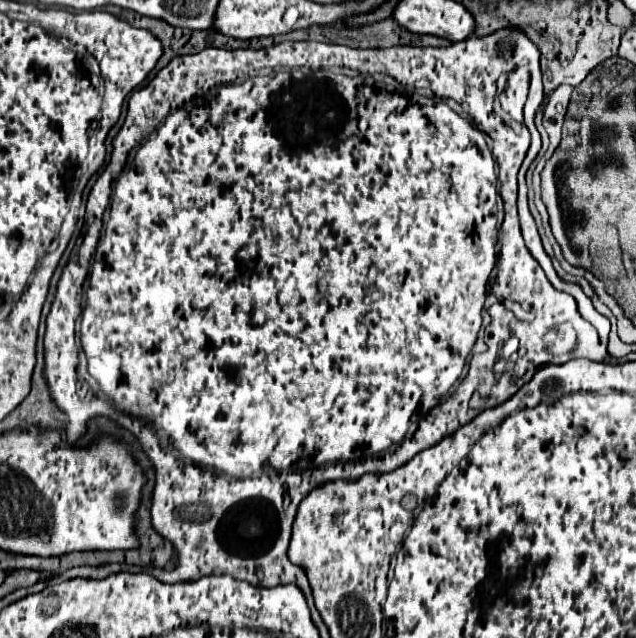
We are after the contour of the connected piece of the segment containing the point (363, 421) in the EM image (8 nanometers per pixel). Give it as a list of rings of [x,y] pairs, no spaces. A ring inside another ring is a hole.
[[[507,28],[507,30],[499,30],[499,32],[495,32],[495,34],[491,34],[491,36],[485,36],[485,38],[477,38],[477,36],[471,36],[471,38],[467,38],[467,40],[463,40],[463,42],[457,42],[457,44],[451,44],[451,46],[447,46],[447,48],[415,48],[415,46],[393,46],[393,48],[385,48],[385,50],[379,50],[379,52],[373,52],[373,50],[355,50],[355,48],[349,48],[349,46],[337,46],[337,44],[321,44],[321,42],[281,42],[281,44],[277,44],[277,46],[271,46],[271,48],[263,48],[263,50],[223,50],[223,48],[205,48],[205,50],[201,50],[201,52],[197,52],[197,54],[187,54],[187,56],[179,56],[179,58],[173,58],[173,60],[171,60],[171,62],[169,62],[169,64],[167,64],[167,66],[165,66],[165,68],[163,68],[163,70],[159,70],[159,72],[157,72],[157,76],[155,76],[155,78],[153,78],[153,80],[151,80],[151,82],[149,82],[149,84],[147,84],[147,86],[145,86],[145,88],[141,88],[141,90],[137,90],[137,92],[135,92],[135,94],[132,94],[132,96],[131,96],[131,100],[129,100],[129,114],[127,114],[127,120],[125,120],[125,126],[123,126],[123,130],[121,130],[121,132],[118,132],[118,133],[117,133],[117,135],[116,135],[116,136],[115,136],[115,137],[114,137],[114,139],[113,139],[113,141],[112,141],[112,144],[113,144],[113,151],[112,151],[112,155],[111,155],[111,159],[110,159],[110,162],[109,162],[109,163],[108,163],[108,165],[109,165],[109,166],[107,166],[107,167],[106,167],[106,168],[105,168],[105,170],[104,170],[104,171],[103,171],[103,172],[102,172],[102,173],[101,173],[101,174],[100,174],[100,176],[99,176],[99,178],[98,178],[98,179],[97,179],[97,181],[96,181],[96,183],[95,183],[95,184],[94,184],[94,186],[93,186],[93,188],[92,188],[92,190],[91,190],[91,192],[90,192],[90,194],[89,194],[89,196],[88,196],[88,200],[87,200],[87,203],[86,203],[86,209],[87,209],[87,210],[88,210],[88,211],[92,211],[92,212],[93,212],[93,214],[94,214],[94,221],[95,221],[95,222],[100,222],[100,221],[101,221],[101,228],[102,228],[102,226],[103,226],[103,221],[102,221],[102,219],[103,219],[103,213],[104,213],[104,211],[105,211],[105,209],[106,209],[106,208],[107,208],[107,207],[108,207],[108,205],[109,205],[109,203],[110,203],[110,200],[111,200],[111,210],[109,210],[109,222],[107,222],[107,226],[105,226],[105,234],[103,234],[103,236],[101,236],[101,240],[99,240],[99,246],[97,246],[97,252],[95,252],[95,244],[97,244],[97,238],[99,238],[99,234],[91,234],[91,232],[89,232],[89,234],[85,234],[85,240],[83,240],[83,244],[81,244],[81,246],[75,246],[75,250],[73,250],[73,254],[71,254],[71,258],[69,258],[69,264],[67,264],[67,266],[65,266],[65,270],[63,270],[63,276],[61,276],[61,282],[59,282],[59,288],[57,288],[57,294],[55,294],[55,302],[53,302],[53,306],[51,306],[51,312],[49,312],[49,318],[47,318],[47,332],[45,332],[45,380],[47,380],[47,386],[49,386],[49,390],[51,390],[51,398],[53,398],[53,400],[55,400],[55,404],[57,404],[57,406],[59,406],[59,408],[61,408],[61,410],[63,410],[63,412],[67,412],[67,414],[69,414],[69,424],[67,424],[67,438],[69,438],[69,442],[73,442],[73,440],[77,440],[77,438],[79,438],[79,436],[81,436],[81,434],[83,434],[83,432],[85,432],[85,422],[87,422],[87,420],[89,420],[89,418],[91,418],[91,416],[105,416],[105,415],[106,415],[106,416],[107,416],[107,417],[109,417],[109,418],[110,418],[110,419],[112,419],[112,420],[114,420],[114,421],[115,421],[115,422],[116,422],[116,423],[117,423],[117,424],[118,424],[118,425],[119,425],[119,426],[120,426],[120,427],[122,427],[122,428],[125,428],[125,430],[127,430],[127,431],[128,431],[128,432],[129,432],[129,433],[130,433],[130,434],[131,434],[131,435],[132,435],[132,437],[133,437],[133,438],[135,438],[135,440],[136,440],[136,441],[139,441],[139,442],[140,442],[140,444],[141,444],[141,447],[140,447],[140,448],[141,448],[141,450],[142,450],[142,452],[143,452],[143,453],[145,453],[145,454],[146,454],[146,455],[147,455],[147,456],[148,456],[148,458],[151,458],[151,462],[153,462],[153,466],[155,466],[155,470],[157,470],[157,484],[155,484],[155,492],[153,492],[153,508],[151,508],[151,518],[153,518],[153,528],[155,528],[155,530],[157,530],[157,532],[159,532],[159,534],[161,534],[161,536],[163,536],[163,538],[167,538],[167,540],[171,540],[171,542],[173,542],[173,546],[175,546],[175,550],[177,550],[177,560],[179,560],[179,566],[175,566],[175,568],[173,568],[173,570],[171,570],[171,572],[155,572],[155,576],[157,576],[157,580],[161,580],[161,582],[165,582],[165,584],[177,584],[177,582],[195,582],[195,580],[197,580],[197,578],[203,578],[203,576],[223,576],[223,574],[227,574],[227,576],[233,576],[233,578],[237,578],[237,580],[247,580],[247,582],[251,582],[251,584],[255,584],[255,586],[263,586],[263,588],[273,588],[273,586],[279,586],[279,584],[295,584],[295,586],[299,586],[299,588],[301,588],[301,592],[311,592],[311,588],[309,588],[309,582],[307,582],[307,576],[305,576],[305,572],[303,572],[303,570],[301,570],[301,568],[297,568],[297,566],[295,566],[295,564],[291,564],[291,562],[289,562],[289,558],[287,558],[287,546],[289,546],[289,538],[291,538],[291,524],[293,524],[293,518],[295,518],[295,510],[297,510],[297,506],[299,506],[299,502],[301,502],[301,500],[303,500],[303,498],[305,498],[305,496],[307,496],[307,494],[309,494],[309,490],[313,490],[313,488],[315,488],[315,486],[319,486],[319,484],[321,484],[321,482],[331,482],[331,480],[357,480],[357,478],[361,478],[361,476],[363,476],[363,474],[365,474],[365,472],[391,472],[391,470],[395,470],[395,468],[397,468],[397,466],[401,466],[401,464],[405,464],[405,462],[407,462],[407,460],[411,460],[411,458],[413,458],[413,456],[415,456],[415,454],[417,454],[417,452],[421,452],[421,450],[423,450],[423,448],[429,448],[429,446],[433,446],[433,444],[437,444],[437,442],[439,442],[439,440],[437,440],[437,438],[429,438],[429,434],[425,434],[425,430],[415,430],[415,432],[413,432],[413,434],[407,434],[407,430],[409,430],[409,428],[411,428],[411,424],[413,424],[413,422],[419,422],[419,420],[421,420],[421,418],[423,418],[423,410],[425,410],[425,406],[421,406],[421,402],[425,402],[425,390],[429,390],[429,394],[437,394],[437,402],[439,402],[439,400],[441,400],[441,398],[443,398],[443,396],[447,396],[447,392],[449,392],[449,390],[451,390],[451,386],[453,386],[453,384],[455,384],[455,382],[457,382],[457,378],[459,378],[459,374],[461,374],[461,370],[463,370],[463,364],[465,364],[465,358],[467,358],[467,356],[469,356],[469,354],[471,354],[471,348],[473,348],[473,344],[475,344],[475,340],[477,340],[477,332],[479,332],[479,328],[481,328],[481,310],[483,310],[483,304],[485,304],[485,298],[487,298],[487,286],[489,286],[489,296],[491,296],[491,298],[489,298],[489,302],[493,302],[493,304],[495,304],[495,306],[493,306],[493,308],[491,308],[491,310],[489,310],[489,312],[491,312],[491,314],[493,314],[493,318],[495,318],[495,320],[499,320],[499,318],[497,318],[497,316],[501,316],[501,314],[505,314],[505,326],[507,326],[507,328],[509,328],[509,330],[511,330],[511,332],[513,332],[513,334],[515,334],[515,336],[517,336],[517,338],[519,338],[519,340],[521,340],[521,344],[519,344],[519,352],[521,352],[521,356],[519,356],[519,352],[517,352],[517,358],[521,358],[521,360],[517,360],[517,362],[515,362],[515,368],[513,368],[513,392],[517,392],[517,388],[521,388],[521,384],[523,384],[523,382],[529,382],[529,380],[531,380],[531,378],[533,378],[533,374],[535,374],[535,372],[537,372],[537,370],[539,370],[539,368],[543,368],[543,366],[547,366],[547,364],[563,364],[563,362],[567,362],[567,360],[571,360],[571,358],[589,358],[589,360],[597,360],[597,346],[601,346],[601,344],[599,344],[599,338],[597,338],[597,332],[595,332],[595,328],[591,328],[591,326],[589,326],[589,324],[587,324],[587,322],[583,322],[583,318],[581,318],[581,314],[579,314],[579,312],[577,312],[577,304],[575,304],[575,298],[573,298],[573,296],[569,296],[569,294],[563,294],[563,292],[557,292],[557,290],[555,290],[555,288],[553,288],[553,286],[551,286],[551,282],[549,282],[549,280],[547,280],[547,278],[545,278],[545,274],[543,274],[543,270],[541,270],[541,268],[539,268],[539,264],[537,264],[537,262],[535,262],[535,260],[533,260],[533,256],[531,256],[531,254],[529,254],[529,250],[525,250],[525,242],[523,242],[523,238],[521,238],[521,228],[519,228],[519,220],[517,220],[517,172],[519,172],[519,166],[521,166],[521,162],[523,162],[523,158],[525,158],[525,154],[527,154],[527,150],[528,150],[528,148],[529,148],[529,130],[528,130],[528,129],[527,129],[527,126],[525,126],[525,122],[523,122],[523,104],[525,104],[525,102],[526,102],[526,99],[527,99],[527,88],[529,88],[529,68],[527,68],[527,58],[529,58],[529,56],[539,56],[539,50],[537,50],[537,48],[535,48],[535,44],[533,44],[533,42],[531,42],[531,40],[529,40],[529,38],[527,38],[527,36],[525,36],[525,34],[523,34],[523,32],[521,32],[521,30],[517,30],[517,28]],[[405,86],[409,86],[409,90],[417,90],[417,88],[427,88],[427,90],[431,90],[431,92],[433,92],[433,94],[435,94],[435,96],[439,96],[439,98],[453,98],[453,100],[455,100],[455,102],[459,102],[459,104],[461,104],[461,110],[463,110],[463,112],[465,112],[465,114],[469,114],[469,116],[471,116],[471,118],[473,118],[473,122],[475,122],[475,126],[477,126],[477,128],[479,128],[479,130],[481,130],[481,132],[483,132],[483,134],[487,134],[487,136],[489,136],[489,138],[491,138],[491,140],[493,140],[493,158],[495,158],[495,160],[497,160],[497,164],[499,164],[499,178],[501,178],[501,180],[499,180],[499,182],[501,182],[501,188],[499,188],[499,194],[501,194],[501,198],[503,198],[503,206],[505,206],[505,218],[503,218],[503,224],[501,224],[501,228],[499,228],[499,242],[501,242],[501,252],[499,252],[499,260],[497,260],[497,274],[495,274],[495,278],[493,278],[493,280],[491,280],[491,272],[493,272],[493,268],[495,268],[495,244],[497,244],[497,204],[495,204],[495,196],[497,196],[497,188],[495,188],[495,182],[497,182],[497,176],[495,176],[495,172],[493,172],[493,168],[495,168],[495,162],[493,162],[493,158],[491,158],[491,154],[489,154],[489,148],[487,148],[487,142],[485,142],[485,138],[483,138],[483,134],[481,134],[481,132],[479,132],[479,130],[475,130],[475,126],[473,126],[473,124],[469,124],[469,122],[467,122],[467,120],[463,120],[463,118],[461,118],[461,116],[459,116],[459,114],[457,114],[457,112],[453,112],[453,110],[451,110],[451,108],[449,108],[449,106],[447,106],[447,104],[445,104],[445,102],[441,102],[441,100],[435,100],[435,98],[423,98],[423,96],[421,96],[421,94],[417,94],[417,92],[409,92],[409,90],[407,90],[407,88],[405,88]],[[151,118],[163,118],[163,122],[159,122],[159,124],[153,124],[153,122],[151,122]],[[139,140],[143,140],[143,142],[141,142],[141,146],[139,146],[139,150],[137,150],[137,154],[135,154],[135,160],[133,160],[133,164],[131,164],[131,168],[129,168],[129,172],[125,172],[125,174],[121,174],[121,173],[122,173],[122,172],[123,172],[123,171],[124,171],[124,169],[123,169],[123,168],[124,168],[124,167],[125,167],[125,166],[126,166],[126,163],[127,163],[127,158],[128,158],[128,156],[129,156],[129,154],[130,154],[130,152],[131,152],[131,150],[133,150],[133,148],[135,148],[135,146],[137,146],[137,144],[139,144]],[[93,252],[95,252],[95,264],[93,264],[93,270],[91,270],[91,280],[89,280],[89,282],[91,282],[91,286],[89,286],[89,290],[87,290],[87,306],[85,306],[85,310],[83,310],[83,316],[81,316],[81,304],[83,304],[83,296],[81,296],[81,290],[83,290],[83,284],[85,284],[85,280],[87,280],[87,270],[89,270],[89,260],[91,260],[91,256],[93,256]],[[79,316],[81,316],[81,344],[83,344],[83,352],[85,352],[85,356],[87,356],[87,360],[89,360],[89,374],[91,374],[91,376],[93,376],[93,378],[95,378],[95,380],[97,380],[97,384],[99,384],[99,386],[101,386],[101,390],[103,390],[103,392],[105,392],[105,394],[107,394],[107,396],[109,396],[109,398],[111,398],[111,400],[113,400],[113,401],[110,401],[110,400],[108,400],[108,399],[106,399],[106,398],[104,398],[104,397],[98,397],[98,398],[95,398],[95,396],[93,396],[93,392],[91,392],[91,388],[87,388],[87,386],[85,386],[85,384],[81,384],[81,382],[79,382],[79,380],[77,380],[77,364],[79,364],[79,360],[77,360],[77,344],[75,344],[75,322],[77,322],[77,318],[79,318]],[[563,322],[567,322],[567,324],[571,324],[571,326],[573,326],[573,330],[575,330],[575,334],[577,334],[577,344],[575,344],[575,346],[573,346],[573,350],[571,350],[571,352],[567,352],[567,354],[561,354],[561,356],[555,356],[555,354],[551,354],[551,352],[547,352],[547,348],[545,348],[545,350],[541,350],[541,342],[543,342],[543,336],[545,336],[545,332],[549,332],[549,330],[551,330],[551,328],[555,328],[555,326],[559,326],[559,324],[563,324]],[[169,442],[173,442],[173,448],[175,448],[175,454],[177,454],[177,456],[175,456],[175,458],[173,458],[173,452],[169,452],[169,450],[167,450],[167,444],[169,444]],[[257,570],[261,570],[261,572],[263,572],[263,578],[261,578],[261,580],[259,580],[259,576],[257,576]]]

